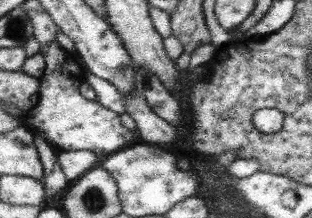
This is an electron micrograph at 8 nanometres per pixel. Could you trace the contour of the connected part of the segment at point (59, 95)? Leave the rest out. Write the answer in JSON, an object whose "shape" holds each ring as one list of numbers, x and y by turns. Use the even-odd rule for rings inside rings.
{"shape":[[49,42,47,46,41,46,38,50,43,57,45,68,39,78,38,90,35,94,36,102,25,112,23,124,27,126,29,132,39,133,47,143,60,151,91,151,98,154,101,161,111,153,126,149,133,138,133,131,123,127,117,113,102,107,97,100,85,100,78,91,79,85,84,80,85,69,74,57,60,48,57,42]]}

